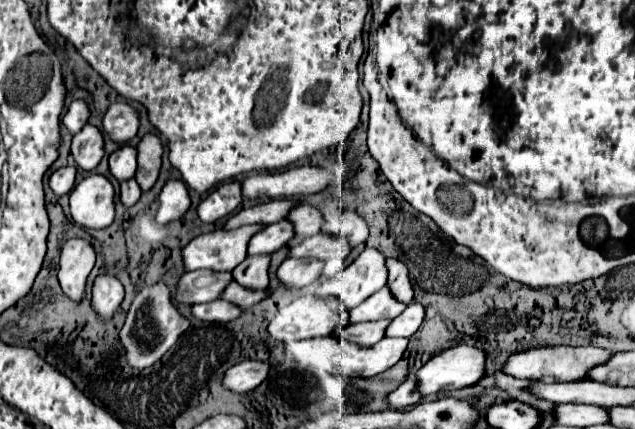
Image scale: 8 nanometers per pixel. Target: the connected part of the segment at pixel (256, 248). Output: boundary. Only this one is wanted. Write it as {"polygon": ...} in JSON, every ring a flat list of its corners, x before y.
{"polygon":[[279,220,257,232,249,242,249,254,273,254,283,248,293,238,293,228,289,220]]}

